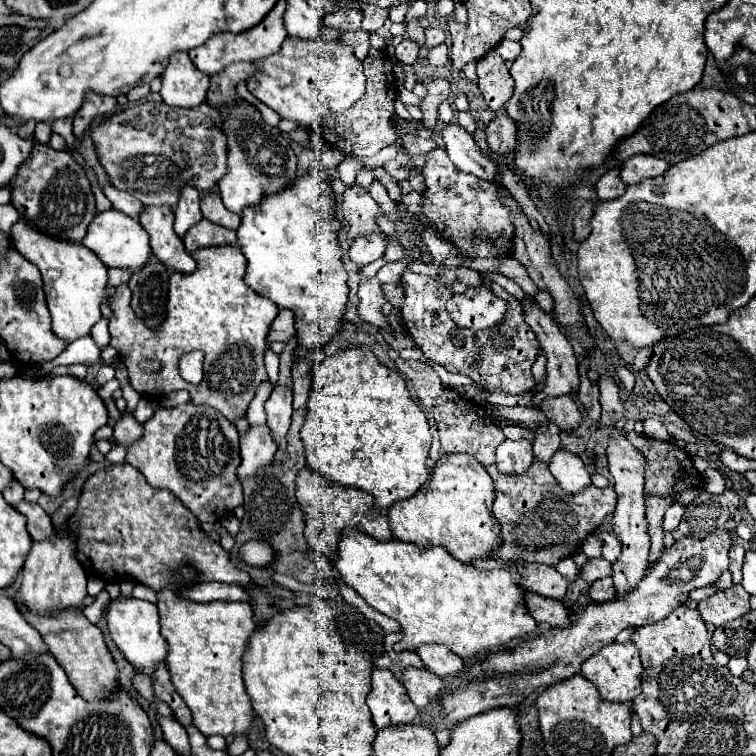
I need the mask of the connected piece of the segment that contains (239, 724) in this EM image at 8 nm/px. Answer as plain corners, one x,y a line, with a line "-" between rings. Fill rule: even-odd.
181,584
157,592
161,632
169,644
167,668
179,696
193,712
193,726
203,736
247,736
253,728
253,700
243,682
243,654
257,624
245,602
189,602
177,596

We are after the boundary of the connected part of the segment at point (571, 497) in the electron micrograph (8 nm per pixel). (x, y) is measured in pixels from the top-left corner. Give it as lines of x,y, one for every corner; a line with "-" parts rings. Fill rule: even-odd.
535,460
523,476
499,474
495,480
493,514
501,524
503,544
493,554
503,562
537,562
557,566
557,562
579,550
583,534
593,532
605,516
615,512
615,490
589,486
579,494
567,494
559,488
547,464
-
577,522
577,524
575,524

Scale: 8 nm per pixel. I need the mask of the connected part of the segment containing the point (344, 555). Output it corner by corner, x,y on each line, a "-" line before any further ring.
347,528
339,540
339,560
335,562
335,568
345,584
349,584
369,606
401,624
403,640
393,646
395,652
415,650
421,644
443,644
463,660
469,660
479,652
491,652
491,648
523,640
537,630
537,622
525,606
527,590
519,584
519,576
515,576
515,572
477,570
473,564
463,564
449,556
443,546
419,548
399,540
379,542
365,532

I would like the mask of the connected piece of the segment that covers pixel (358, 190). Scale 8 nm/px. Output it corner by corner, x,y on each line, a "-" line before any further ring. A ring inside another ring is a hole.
351,184
349,188
345,188
341,198
343,198
341,212
343,212
343,220
347,224
347,236
351,240
359,238
359,236
371,236
371,234
379,234
387,242
391,240
391,236
381,232
375,222
375,218
385,212
373,200
373,196
369,194
369,188
359,186
359,184

